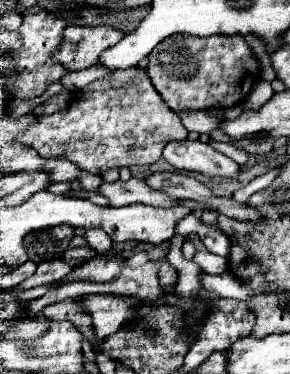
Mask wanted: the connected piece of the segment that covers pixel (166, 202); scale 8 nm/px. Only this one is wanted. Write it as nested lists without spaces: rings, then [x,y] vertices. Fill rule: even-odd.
[[[129,179],[129,181],[115,181],[115,183],[103,183],[97,193],[105,195],[109,200],[111,207],[123,207],[127,203],[133,201],[141,201],[141,203],[149,203],[155,207],[169,207],[169,205],[177,205],[177,199],[167,197],[165,193],[153,191],[151,187],[147,189],[147,185],[143,183],[143,179]]]

